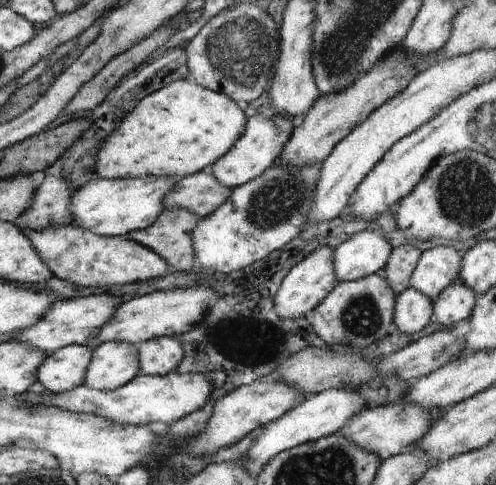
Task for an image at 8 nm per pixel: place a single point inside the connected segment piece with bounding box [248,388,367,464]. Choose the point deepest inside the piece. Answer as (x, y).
(323, 414)

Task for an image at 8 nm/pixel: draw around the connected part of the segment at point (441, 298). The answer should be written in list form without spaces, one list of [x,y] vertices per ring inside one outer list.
[[[462,282],[447,286],[433,300],[432,320],[442,324],[446,329],[454,328],[457,322],[466,320],[476,306],[472,288]]]

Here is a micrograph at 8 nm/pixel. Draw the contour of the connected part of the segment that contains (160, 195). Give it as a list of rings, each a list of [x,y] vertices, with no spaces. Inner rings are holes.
[[[174,176],[124,179],[98,177],[86,186],[78,186],[70,202],[70,212],[74,223],[84,230],[90,230],[98,236],[125,236],[132,231],[148,228],[156,222],[156,218],[165,209],[164,196],[174,188],[178,180],[180,178]]]

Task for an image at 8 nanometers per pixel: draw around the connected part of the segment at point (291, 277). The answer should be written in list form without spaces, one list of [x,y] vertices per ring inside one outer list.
[[[326,246],[326,248],[318,248],[314,250],[306,260],[302,260],[300,264],[296,264],[286,278],[280,284],[280,290],[274,296],[274,310],[278,314],[278,318],[284,320],[294,320],[298,316],[309,315],[310,313],[336,288],[338,278],[332,264],[332,256],[334,256],[334,248]]]

